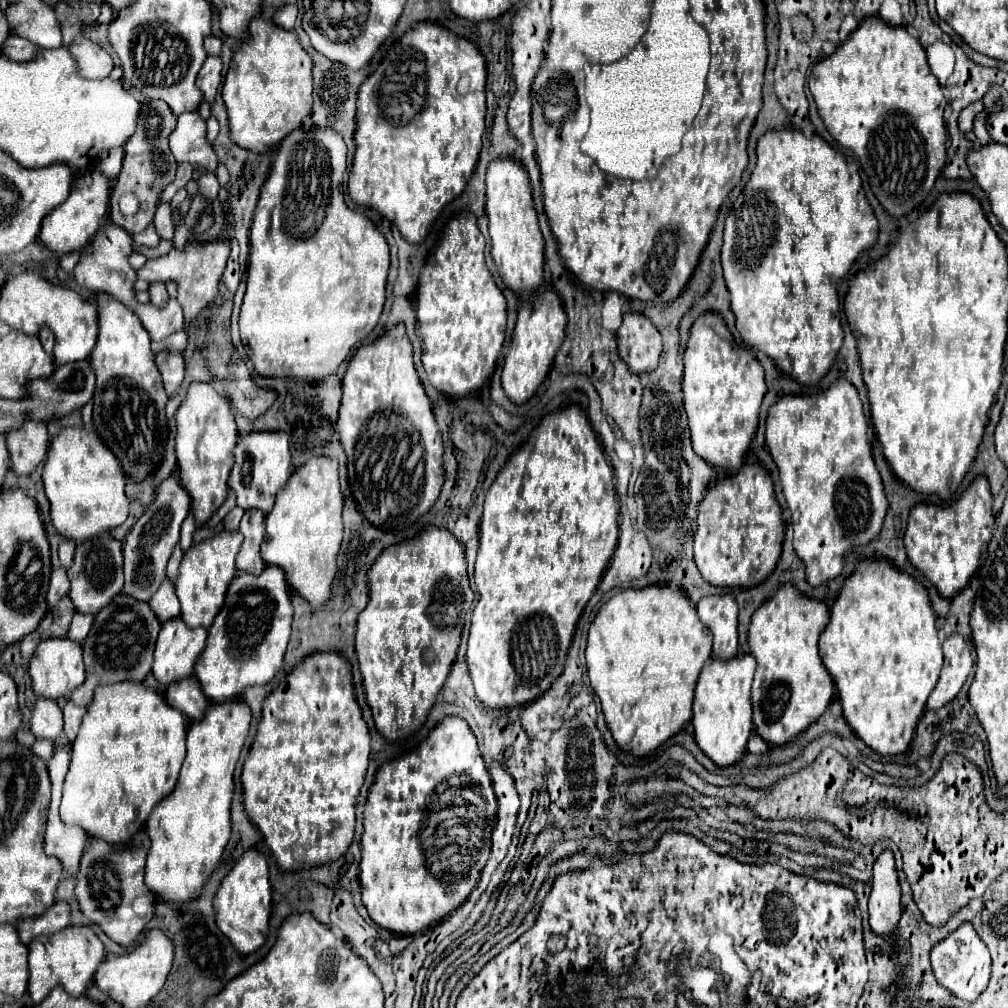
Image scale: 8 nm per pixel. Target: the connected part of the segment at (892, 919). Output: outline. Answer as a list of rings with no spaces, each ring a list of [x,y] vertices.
[[[886,849],[874,863],[872,893],[870,893],[870,927],[878,935],[894,933],[900,919],[900,887],[896,863],[890,849]]]

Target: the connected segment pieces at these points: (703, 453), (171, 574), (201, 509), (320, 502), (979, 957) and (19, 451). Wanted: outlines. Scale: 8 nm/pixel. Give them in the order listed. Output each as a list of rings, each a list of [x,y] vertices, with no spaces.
[[[704,313],[690,327],[682,389],[694,451],[714,467],[738,471],[756,433],[766,383],[760,361],[734,341],[722,315]]]
[[[179,543],[175,546],[173,553],[168,561],[166,567],[166,574],[168,578],[175,583],[176,577],[178,576],[178,567],[182,561],[183,552],[180,548]]]
[[[190,383],[188,393],[176,413],[176,425],[176,457],[180,477],[184,481],[184,487],[192,495],[192,511],[196,515],[196,521],[204,523],[224,503],[228,491],[228,475],[238,441],[238,429],[230,401],[220,395],[210,383]]]
[[[312,457],[300,465],[288,485],[280,491],[274,509],[266,515],[266,541],[262,559],[286,571],[286,581],[314,609],[330,597],[330,585],[336,575],[336,555],[342,541],[342,491],[338,481],[338,461]]]
[[[964,921],[958,929],[954,929],[944,941],[938,941],[930,951],[932,971],[936,981],[946,987],[952,995],[964,1001],[974,1001],[988,985],[990,979],[990,953],[978,933],[974,931],[972,923]]]
[[[24,421],[20,429],[6,433],[12,469],[18,475],[32,473],[46,457],[48,433],[44,421]]]

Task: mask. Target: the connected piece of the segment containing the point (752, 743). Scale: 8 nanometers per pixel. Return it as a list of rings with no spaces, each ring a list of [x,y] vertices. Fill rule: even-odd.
[[[754,731],[750,735],[750,739],[748,739],[748,751],[750,753],[766,753],[768,751],[768,743],[760,735],[756,735],[756,731]]]

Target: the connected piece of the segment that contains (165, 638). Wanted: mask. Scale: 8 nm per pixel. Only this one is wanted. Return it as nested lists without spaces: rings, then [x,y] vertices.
[[[180,617],[162,623],[156,639],[152,673],[164,685],[190,677],[194,663],[206,645],[208,631],[204,627],[186,627]]]

